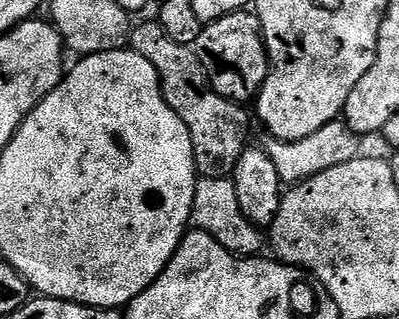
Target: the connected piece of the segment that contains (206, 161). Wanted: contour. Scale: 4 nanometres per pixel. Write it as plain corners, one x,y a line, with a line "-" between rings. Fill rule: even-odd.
160,21
137,23
131,32
131,49
147,57
147,61
155,65
155,73
161,82
161,92
167,105
171,105
171,109
179,113
179,121
187,125
187,133
191,133
198,176
202,179
230,178
235,165
239,165
239,157
243,157
251,143
246,108
215,93
192,47
179,45
179,41
171,41
171,37
167,37
167,29
163,29

